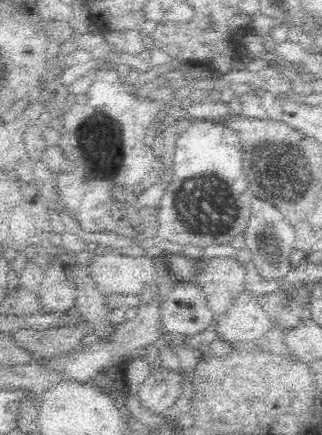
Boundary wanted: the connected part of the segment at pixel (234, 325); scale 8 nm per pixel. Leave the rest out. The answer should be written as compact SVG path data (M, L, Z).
M244 289L231 303L232 307L220 315L218 333L224 341L258 339L270 329L270 316L258 304L252 292Z

